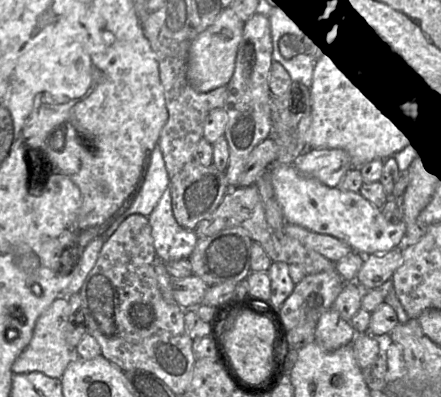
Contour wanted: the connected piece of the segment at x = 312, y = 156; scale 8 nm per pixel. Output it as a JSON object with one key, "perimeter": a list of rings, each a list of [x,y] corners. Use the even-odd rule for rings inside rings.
{"perimeter":[[[316,148],[301,154],[294,162],[294,166],[303,175],[317,178],[328,186],[337,186],[343,179],[346,172],[353,168],[350,155],[339,148]]]}

